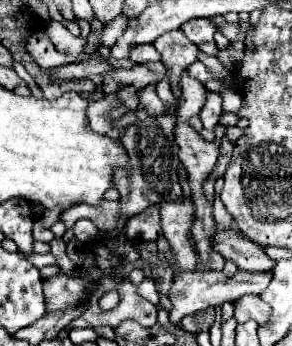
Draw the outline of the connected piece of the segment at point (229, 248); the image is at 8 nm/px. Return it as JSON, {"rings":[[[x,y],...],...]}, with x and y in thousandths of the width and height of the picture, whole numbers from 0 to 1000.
{"rings":[[[743,659],[729,688],[729,717],[777,751],[805,757],[818,780],[846,786],[935,786],[942,751],[928,751],[894,711],[846,694],[798,659]]]}

